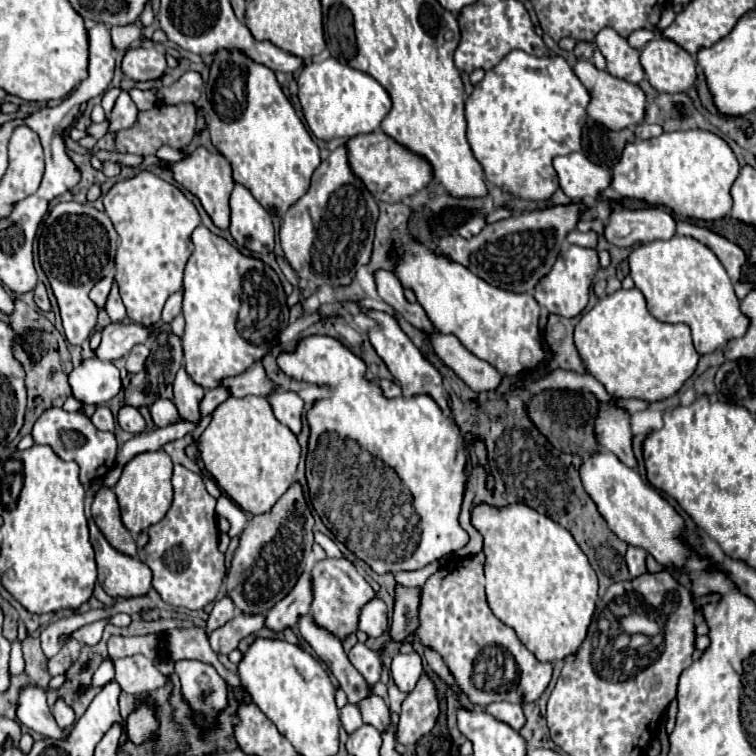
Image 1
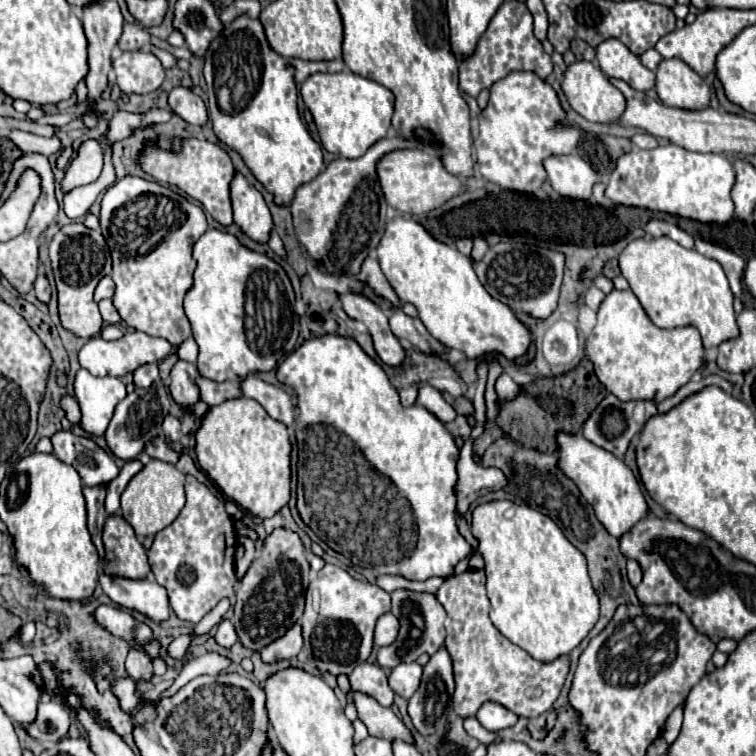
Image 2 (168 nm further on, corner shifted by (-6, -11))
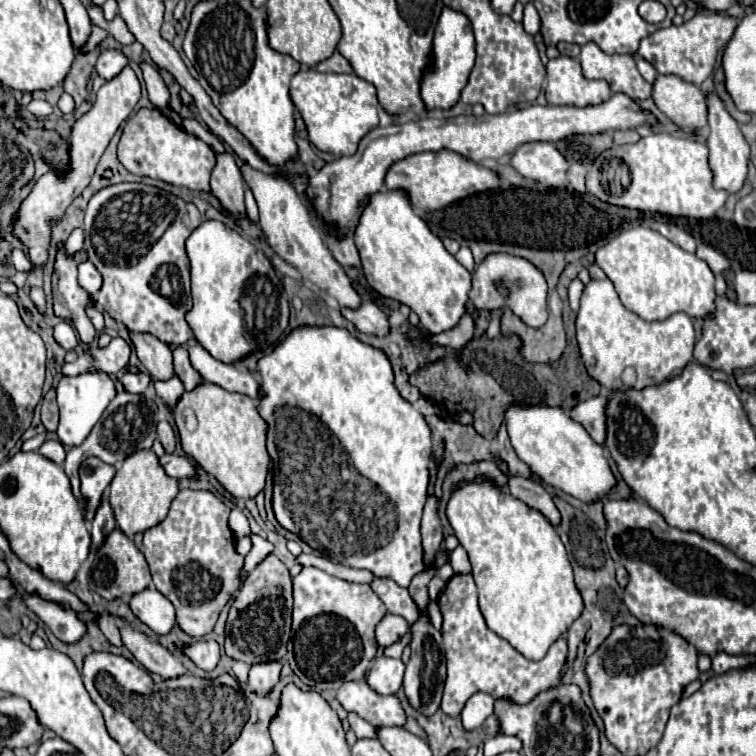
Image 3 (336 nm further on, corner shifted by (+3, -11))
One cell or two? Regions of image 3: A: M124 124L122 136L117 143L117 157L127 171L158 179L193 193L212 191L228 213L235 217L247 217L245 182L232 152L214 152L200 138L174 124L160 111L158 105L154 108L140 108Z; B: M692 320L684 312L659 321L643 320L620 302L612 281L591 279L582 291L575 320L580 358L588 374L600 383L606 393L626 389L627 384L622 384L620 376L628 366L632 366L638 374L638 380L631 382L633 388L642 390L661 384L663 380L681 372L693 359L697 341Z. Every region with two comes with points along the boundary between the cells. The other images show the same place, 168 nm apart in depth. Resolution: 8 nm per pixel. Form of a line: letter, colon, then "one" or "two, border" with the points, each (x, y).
A: two, border (215, 152), (213, 154), (215, 163), (209, 175), (209, 188), (211, 190)
B: one

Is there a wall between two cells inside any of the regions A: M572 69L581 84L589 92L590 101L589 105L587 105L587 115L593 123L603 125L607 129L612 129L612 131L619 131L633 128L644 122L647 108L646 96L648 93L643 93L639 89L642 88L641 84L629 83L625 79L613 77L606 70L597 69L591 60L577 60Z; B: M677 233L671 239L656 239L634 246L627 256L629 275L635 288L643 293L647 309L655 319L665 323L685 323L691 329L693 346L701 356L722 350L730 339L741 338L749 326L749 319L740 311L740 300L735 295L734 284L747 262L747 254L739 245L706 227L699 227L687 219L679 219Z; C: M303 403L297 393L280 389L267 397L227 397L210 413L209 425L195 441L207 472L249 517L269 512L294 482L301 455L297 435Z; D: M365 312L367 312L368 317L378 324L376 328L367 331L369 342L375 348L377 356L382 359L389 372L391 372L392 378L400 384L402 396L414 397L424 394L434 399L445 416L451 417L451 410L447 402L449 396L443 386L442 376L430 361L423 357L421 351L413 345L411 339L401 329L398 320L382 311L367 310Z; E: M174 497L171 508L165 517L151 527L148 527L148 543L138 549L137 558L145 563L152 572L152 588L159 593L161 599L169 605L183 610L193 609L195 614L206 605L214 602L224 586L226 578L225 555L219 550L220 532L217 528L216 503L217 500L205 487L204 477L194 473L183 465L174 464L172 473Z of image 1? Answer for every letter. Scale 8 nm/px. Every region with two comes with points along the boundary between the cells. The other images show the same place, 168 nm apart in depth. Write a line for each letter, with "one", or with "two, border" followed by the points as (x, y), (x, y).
A: one
B: two, border (676, 234), (690, 236), (702, 242), (717, 257), (733, 284)
C: two, border (266, 397), (274, 416), (296, 436)
D: one
E: one

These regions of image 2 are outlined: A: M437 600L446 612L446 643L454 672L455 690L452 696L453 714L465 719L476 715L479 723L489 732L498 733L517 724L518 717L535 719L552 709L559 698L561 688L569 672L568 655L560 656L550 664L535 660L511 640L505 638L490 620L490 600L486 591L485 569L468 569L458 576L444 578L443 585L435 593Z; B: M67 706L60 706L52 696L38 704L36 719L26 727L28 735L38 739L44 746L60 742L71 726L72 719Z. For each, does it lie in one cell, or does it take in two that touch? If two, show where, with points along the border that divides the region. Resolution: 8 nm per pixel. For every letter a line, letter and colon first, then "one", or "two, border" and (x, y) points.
A: two, border (476, 714), (476, 710), (485, 701), (495, 701), (509, 709), (517, 717)
B: one

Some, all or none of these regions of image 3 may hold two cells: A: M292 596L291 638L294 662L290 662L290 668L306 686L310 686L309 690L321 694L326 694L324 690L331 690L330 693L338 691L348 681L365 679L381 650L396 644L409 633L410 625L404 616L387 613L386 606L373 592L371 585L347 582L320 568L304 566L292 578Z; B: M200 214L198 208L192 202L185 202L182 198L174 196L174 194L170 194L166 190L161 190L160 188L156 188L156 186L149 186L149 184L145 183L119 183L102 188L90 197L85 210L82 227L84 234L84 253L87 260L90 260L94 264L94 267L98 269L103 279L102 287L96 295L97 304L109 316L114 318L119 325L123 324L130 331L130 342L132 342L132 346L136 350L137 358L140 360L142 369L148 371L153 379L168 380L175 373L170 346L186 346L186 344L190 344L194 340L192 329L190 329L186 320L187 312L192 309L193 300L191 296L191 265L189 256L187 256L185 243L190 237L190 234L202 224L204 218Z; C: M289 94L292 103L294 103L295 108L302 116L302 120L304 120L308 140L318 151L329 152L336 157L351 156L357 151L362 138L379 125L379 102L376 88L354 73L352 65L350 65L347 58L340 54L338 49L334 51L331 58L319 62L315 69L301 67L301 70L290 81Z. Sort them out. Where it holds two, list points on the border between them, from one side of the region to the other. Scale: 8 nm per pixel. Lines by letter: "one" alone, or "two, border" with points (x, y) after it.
A: two, border (387, 613), (374, 628), (374, 636), (380, 650)
B: two, border (130, 331), (148, 331), (169, 346)
C: two, border (315, 69), (319, 71), (353, 73)

